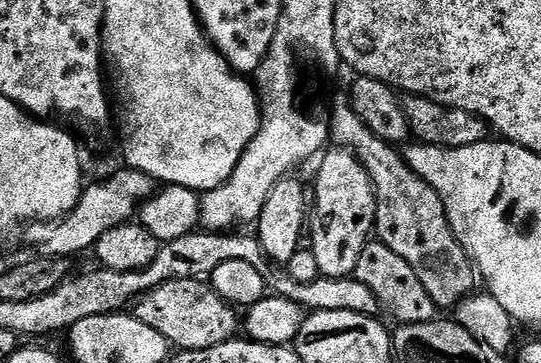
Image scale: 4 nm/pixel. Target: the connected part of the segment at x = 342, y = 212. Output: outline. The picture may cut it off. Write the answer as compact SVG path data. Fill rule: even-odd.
M345 149L327 150L321 156L322 164L316 174L314 187L312 183L312 214L308 219L308 249L316 253L316 261L320 264L320 273L328 279L344 279L353 276L356 261L360 261L360 253L364 253L367 243L371 242L376 228L376 209L378 196L374 193L374 182L366 171L366 166L353 151Z

